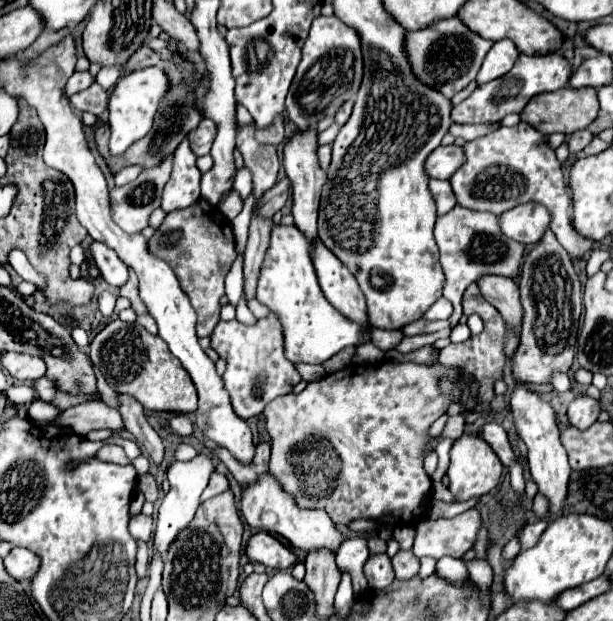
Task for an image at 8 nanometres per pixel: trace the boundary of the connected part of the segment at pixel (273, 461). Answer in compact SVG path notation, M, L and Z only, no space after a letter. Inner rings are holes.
M382 360L382 362L376 362L376 364L350 364L346 366L344 370L340 372L334 372L334 374L328 374L324 376L322 380L316 380L316 382L310 382L300 394L284 394L284 396L278 396L274 398L262 412L264 416L264 428L270 436L270 446L272 446L272 458L270 458L270 474L278 480L278 484L282 486L284 492L288 492L294 500L296 500L296 506L302 508L302 510L318 510L322 508L334 522L338 524L350 524L352 520L358 520L358 518L364 518L364 520L374 520L374 518L382 518L384 514L394 518L396 524L412 524L414 530L416 530L416 538L414 538L414 548L412 552L422 558L422 556L430 556L434 560L442 558L442 556L452 556L452 558L460 558L466 550L472 548L474 540L476 540L476 534L478 534L478 528L480 528L480 514L478 510L468 510L464 514L458 514L454 518L442 518L442 520L432 520L428 516L428 502L430 502L430 490L432 490L432 480L430 476L424 472L424 444L430 440L430 436L426 434L430 424L440 418L446 408L452 404L452 402L458 402L460 400L460 390L458 390L458 380L460 380L460 374L458 370L454 368L446 368L442 366L440 362L436 362L434 366L422 366L422 364L414 364L414 362L390 362L390 360ZM440 376L446 376L454 382L454 390L452 390L452 400L442 396L440 388L438 388L438 378ZM322 442L328 442L328 450L322 450Z

